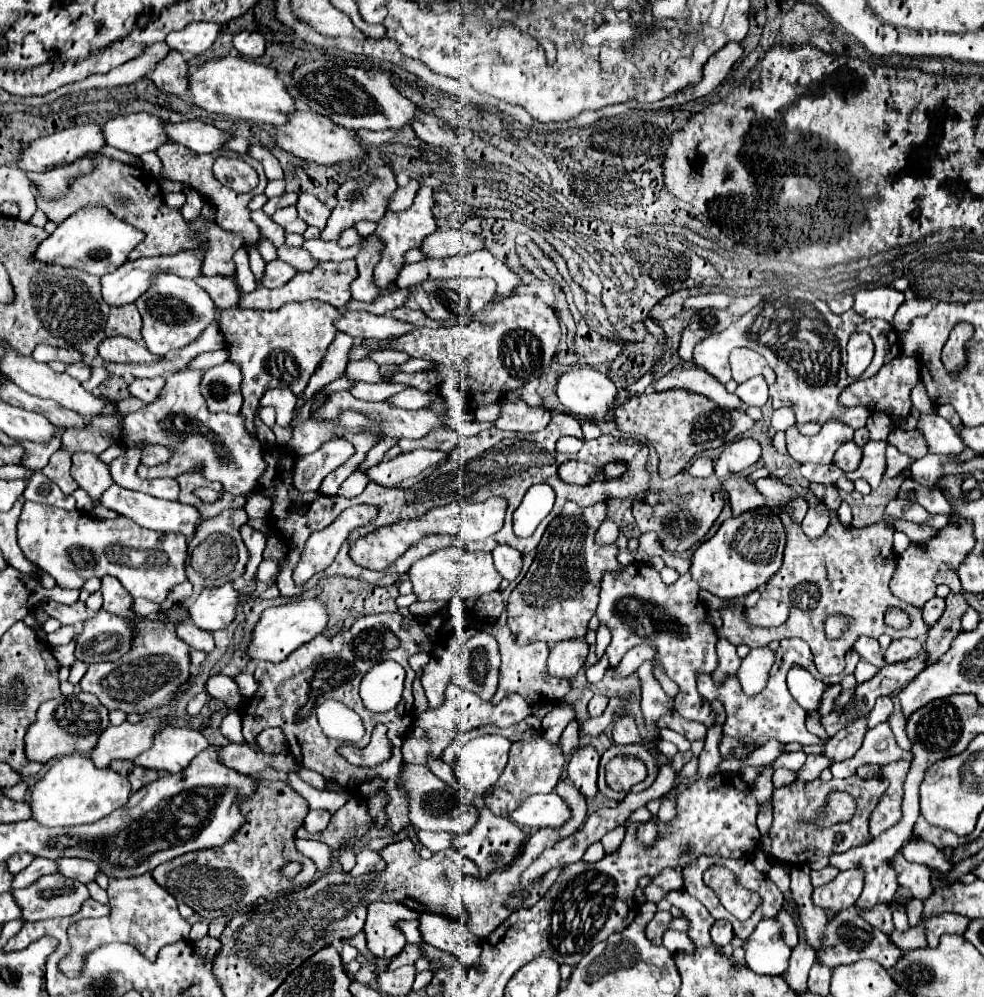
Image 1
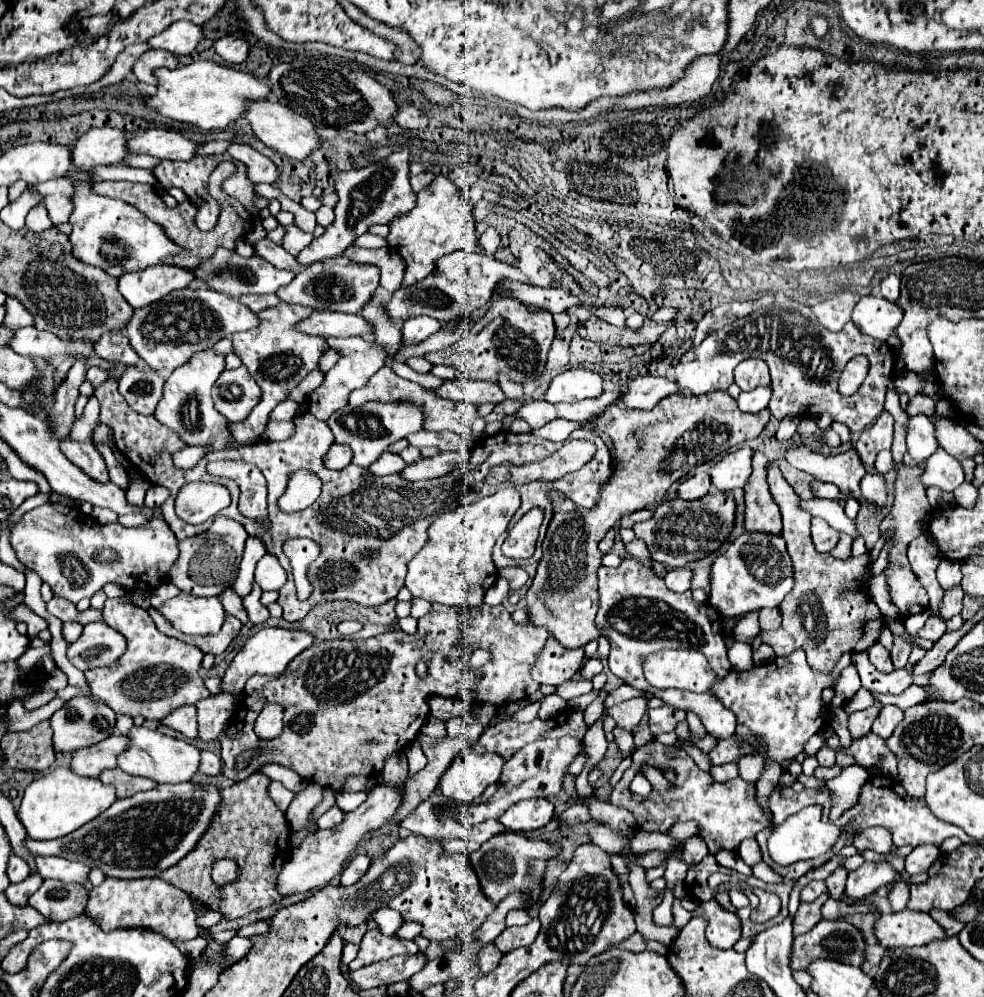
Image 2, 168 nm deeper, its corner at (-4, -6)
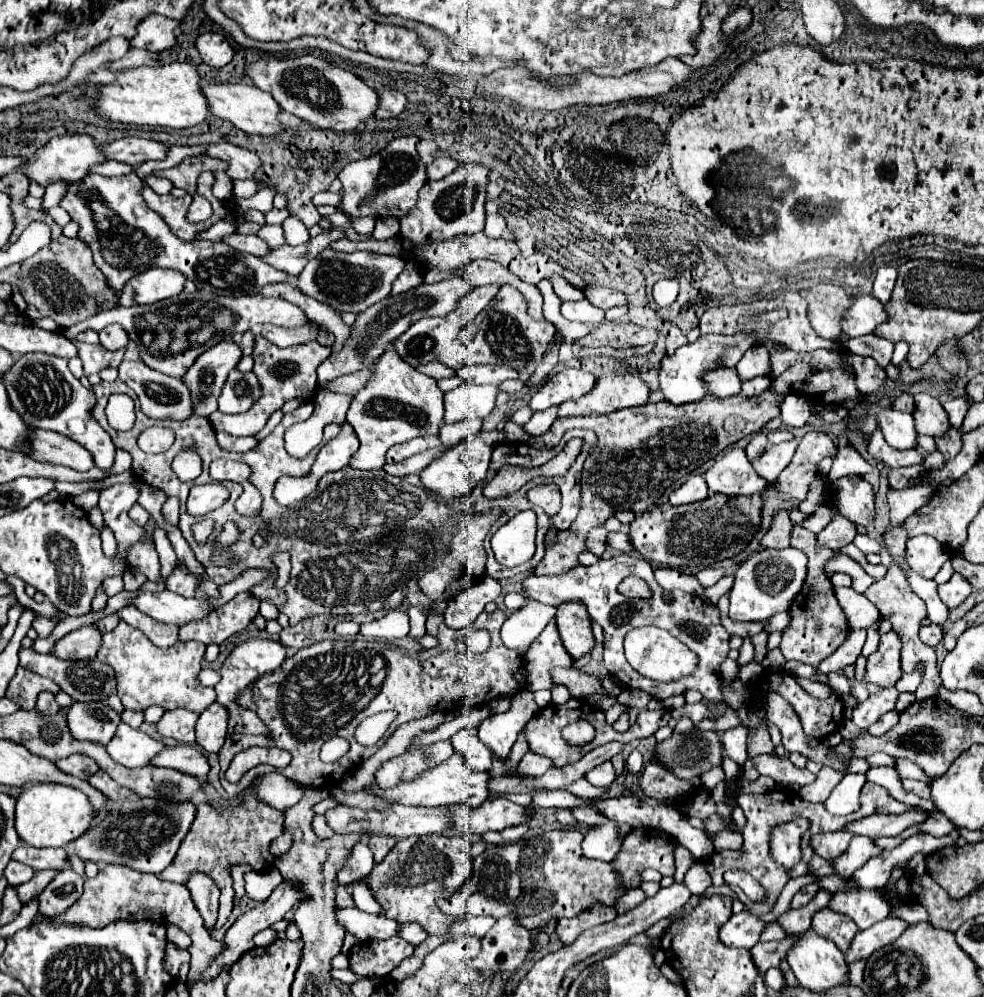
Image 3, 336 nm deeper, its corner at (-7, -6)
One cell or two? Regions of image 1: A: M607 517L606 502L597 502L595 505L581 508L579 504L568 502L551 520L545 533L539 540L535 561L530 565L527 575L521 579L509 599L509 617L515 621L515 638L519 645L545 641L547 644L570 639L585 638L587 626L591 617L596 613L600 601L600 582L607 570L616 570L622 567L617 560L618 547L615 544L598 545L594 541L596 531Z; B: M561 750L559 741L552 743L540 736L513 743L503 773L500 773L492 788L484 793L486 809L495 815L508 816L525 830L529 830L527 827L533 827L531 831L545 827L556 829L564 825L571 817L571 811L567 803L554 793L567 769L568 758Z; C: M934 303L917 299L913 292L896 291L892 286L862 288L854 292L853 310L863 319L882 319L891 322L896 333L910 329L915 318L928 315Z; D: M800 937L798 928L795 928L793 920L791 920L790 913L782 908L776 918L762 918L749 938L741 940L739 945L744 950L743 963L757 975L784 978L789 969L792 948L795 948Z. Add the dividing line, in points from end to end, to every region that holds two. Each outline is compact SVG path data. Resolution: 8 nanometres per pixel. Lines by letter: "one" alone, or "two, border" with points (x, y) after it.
A: one
B: two, border (553, 792), (536, 793), (526, 796), (508, 815)
C: two, border (904, 292), (902, 302), (889, 321)
D: two, border (777, 917), (782, 925), (782, 937), (792, 947)

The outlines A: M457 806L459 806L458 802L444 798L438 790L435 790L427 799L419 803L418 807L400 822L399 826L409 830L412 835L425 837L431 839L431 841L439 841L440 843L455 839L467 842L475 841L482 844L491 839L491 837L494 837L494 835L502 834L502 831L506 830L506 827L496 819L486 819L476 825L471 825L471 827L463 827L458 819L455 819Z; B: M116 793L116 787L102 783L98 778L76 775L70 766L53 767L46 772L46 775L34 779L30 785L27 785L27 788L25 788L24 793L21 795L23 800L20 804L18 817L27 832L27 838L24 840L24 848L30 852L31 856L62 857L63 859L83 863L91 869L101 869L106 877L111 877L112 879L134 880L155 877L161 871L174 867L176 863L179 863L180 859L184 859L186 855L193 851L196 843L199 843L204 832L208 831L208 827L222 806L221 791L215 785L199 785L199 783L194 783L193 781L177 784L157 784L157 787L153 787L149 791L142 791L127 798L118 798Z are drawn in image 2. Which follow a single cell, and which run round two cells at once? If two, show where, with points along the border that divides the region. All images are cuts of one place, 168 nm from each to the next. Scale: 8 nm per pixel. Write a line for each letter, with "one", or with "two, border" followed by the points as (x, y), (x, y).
A: one
B: two, border (117, 797), (97, 816), (63, 837), (45, 841), (27, 838)

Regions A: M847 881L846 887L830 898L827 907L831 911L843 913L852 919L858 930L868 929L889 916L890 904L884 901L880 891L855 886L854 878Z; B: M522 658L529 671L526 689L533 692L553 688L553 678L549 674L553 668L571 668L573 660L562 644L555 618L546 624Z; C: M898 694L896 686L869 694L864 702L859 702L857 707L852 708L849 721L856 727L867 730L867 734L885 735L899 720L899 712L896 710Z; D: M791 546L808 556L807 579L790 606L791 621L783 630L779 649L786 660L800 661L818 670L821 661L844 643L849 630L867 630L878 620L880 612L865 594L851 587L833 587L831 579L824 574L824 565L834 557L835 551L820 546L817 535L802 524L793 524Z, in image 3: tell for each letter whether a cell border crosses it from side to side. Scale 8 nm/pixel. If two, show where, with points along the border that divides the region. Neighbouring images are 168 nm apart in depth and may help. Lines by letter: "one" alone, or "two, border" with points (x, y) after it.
A: one
B: one
C: two, border (895, 710), (891, 709), (884, 712), (867, 729)
D: two, border (833, 587), (833, 595), (845, 616), (849, 629)

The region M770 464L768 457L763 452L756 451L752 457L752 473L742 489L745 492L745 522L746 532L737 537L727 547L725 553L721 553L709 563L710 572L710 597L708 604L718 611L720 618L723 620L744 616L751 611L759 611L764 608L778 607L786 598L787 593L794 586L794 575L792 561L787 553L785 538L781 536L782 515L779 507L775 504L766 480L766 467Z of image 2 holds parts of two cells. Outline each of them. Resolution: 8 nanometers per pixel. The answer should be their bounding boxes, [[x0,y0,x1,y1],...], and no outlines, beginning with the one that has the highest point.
[[742,451,782,534],[708,531,794,620]]

